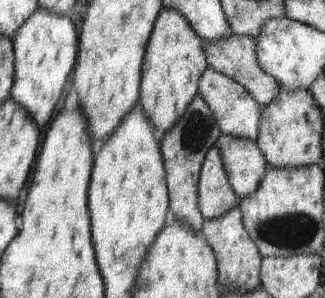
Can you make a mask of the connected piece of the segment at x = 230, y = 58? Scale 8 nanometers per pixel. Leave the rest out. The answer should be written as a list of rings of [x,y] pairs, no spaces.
[[[232,33],[230,36],[213,41],[206,39],[202,39],[201,41],[207,66],[212,67],[216,72],[221,72],[232,78],[232,80],[235,80],[238,84],[241,84],[260,107],[263,104],[268,104],[278,94],[280,89],[279,84],[274,80],[274,77],[266,74],[258,66],[252,38]]]

